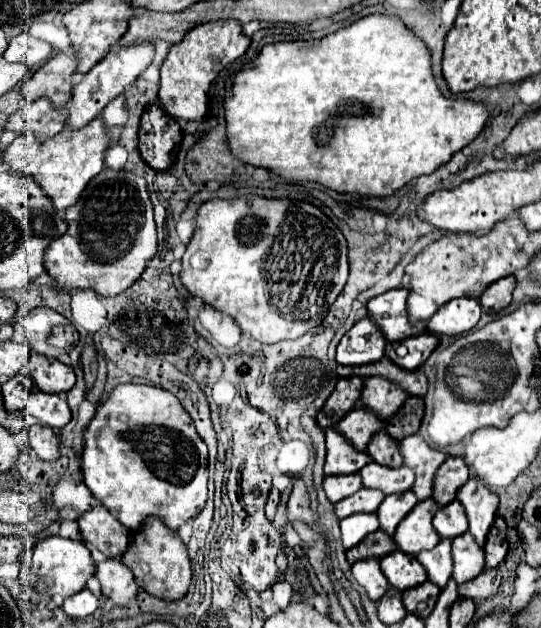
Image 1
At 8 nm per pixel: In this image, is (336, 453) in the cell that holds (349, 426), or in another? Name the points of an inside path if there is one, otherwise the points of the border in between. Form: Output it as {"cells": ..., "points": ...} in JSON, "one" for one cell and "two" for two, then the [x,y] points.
{"cells":"two","points":[[334,427],[342,437],[346,438],[346,441],[350,442],[350,445],[353,445],[355,450],[358,450],[358,453],[365,451]]}

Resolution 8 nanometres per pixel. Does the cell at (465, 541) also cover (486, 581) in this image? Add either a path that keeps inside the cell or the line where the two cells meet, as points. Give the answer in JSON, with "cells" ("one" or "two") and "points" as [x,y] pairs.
{"cells":"two","points":[[458,585],[465,585],[467,582],[473,581],[473,578],[477,578],[477,576],[484,571]]}

